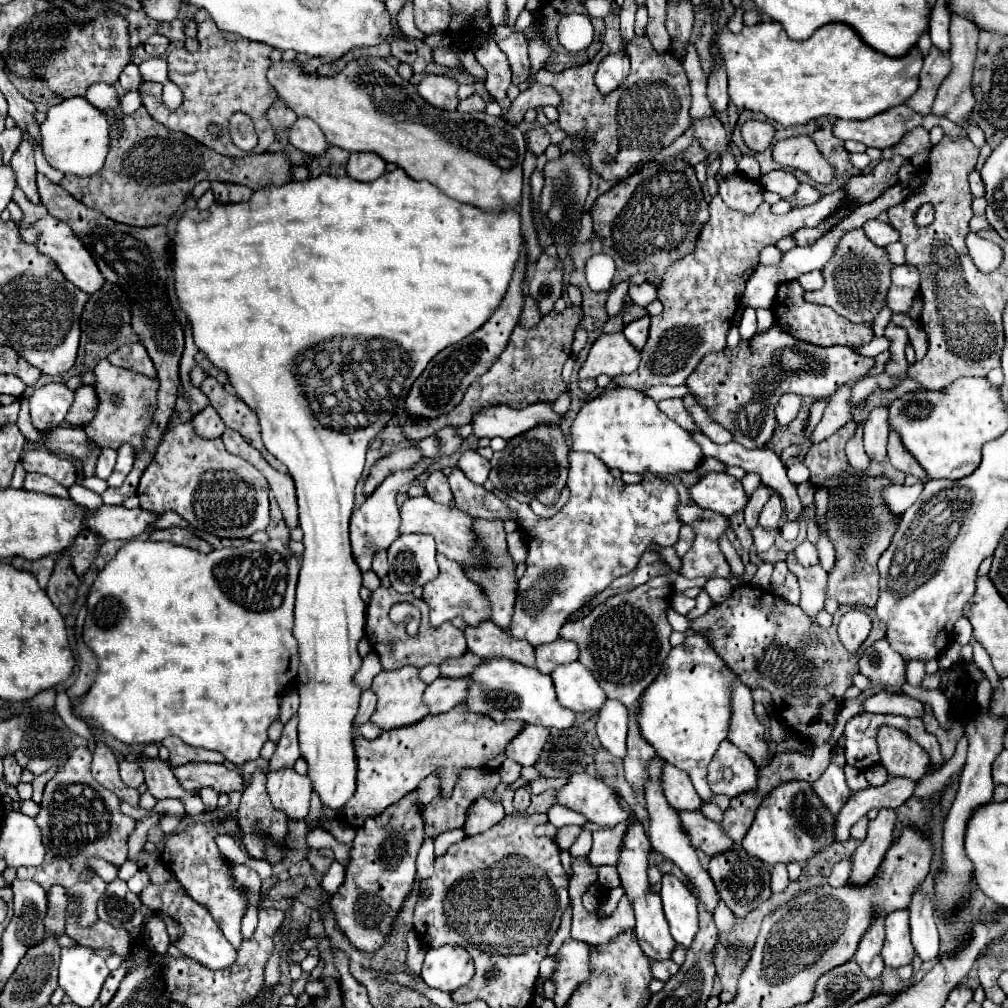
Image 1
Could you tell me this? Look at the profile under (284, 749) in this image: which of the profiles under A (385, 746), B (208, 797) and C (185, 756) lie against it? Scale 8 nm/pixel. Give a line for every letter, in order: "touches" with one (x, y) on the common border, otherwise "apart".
A: apart
B: apart
C: apart

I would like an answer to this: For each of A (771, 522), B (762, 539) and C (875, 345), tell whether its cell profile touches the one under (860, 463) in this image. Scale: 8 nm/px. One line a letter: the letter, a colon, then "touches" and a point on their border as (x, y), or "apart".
A: apart
B: apart
C: apart

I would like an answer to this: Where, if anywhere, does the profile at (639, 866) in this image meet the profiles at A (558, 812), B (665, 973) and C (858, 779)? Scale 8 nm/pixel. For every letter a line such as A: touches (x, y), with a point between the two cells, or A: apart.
A: apart
B: touches (659, 959)
C: apart

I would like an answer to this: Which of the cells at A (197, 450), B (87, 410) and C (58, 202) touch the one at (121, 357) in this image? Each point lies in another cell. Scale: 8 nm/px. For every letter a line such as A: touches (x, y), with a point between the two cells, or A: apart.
A: apart
B: apart
C: touches (149, 357)

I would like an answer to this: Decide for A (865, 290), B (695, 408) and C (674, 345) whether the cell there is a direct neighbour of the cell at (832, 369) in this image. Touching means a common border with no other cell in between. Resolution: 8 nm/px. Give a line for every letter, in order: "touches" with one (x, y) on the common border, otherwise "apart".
A: apart
B: touches (711, 415)
C: touches (702, 360)

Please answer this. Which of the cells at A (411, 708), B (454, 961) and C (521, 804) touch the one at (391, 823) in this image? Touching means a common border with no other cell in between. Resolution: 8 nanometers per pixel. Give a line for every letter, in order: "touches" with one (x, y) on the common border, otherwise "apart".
A: apart
B: apart
C: apart

